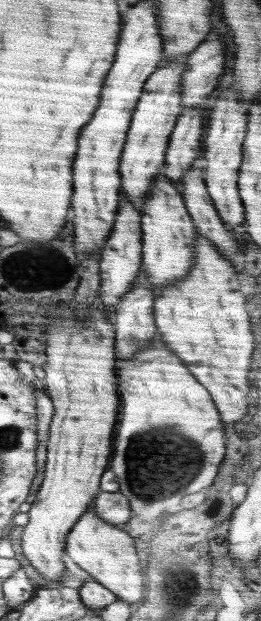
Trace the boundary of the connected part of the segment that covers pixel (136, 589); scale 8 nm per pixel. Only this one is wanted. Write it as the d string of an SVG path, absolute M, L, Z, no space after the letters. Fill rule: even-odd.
M93 507L85 511L65 539L64 551L91 578L117 595L117 599L135 603L143 597L143 578L139 566L137 543L117 526L97 517Z

